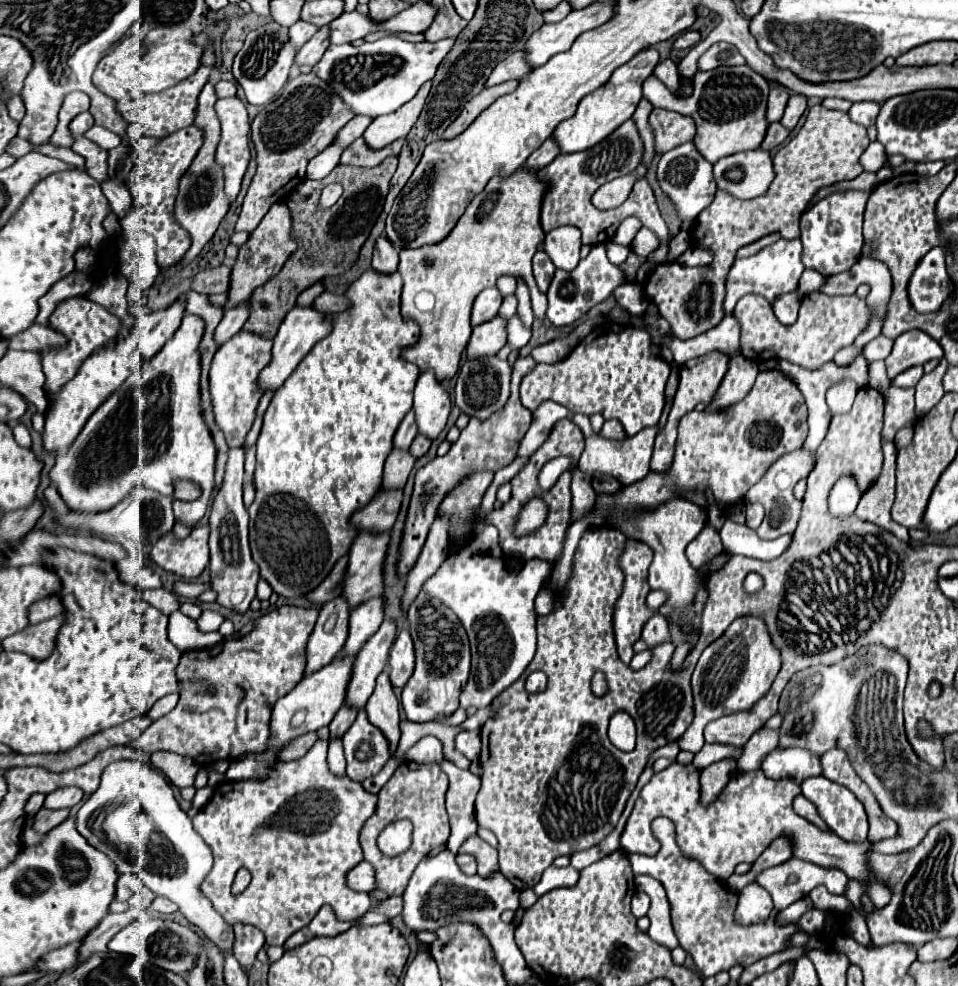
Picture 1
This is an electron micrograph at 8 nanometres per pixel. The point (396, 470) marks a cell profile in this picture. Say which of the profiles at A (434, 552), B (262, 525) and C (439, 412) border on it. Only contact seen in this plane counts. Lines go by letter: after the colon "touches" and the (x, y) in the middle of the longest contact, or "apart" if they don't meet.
A: apart
B: touches (383, 468)
C: apart

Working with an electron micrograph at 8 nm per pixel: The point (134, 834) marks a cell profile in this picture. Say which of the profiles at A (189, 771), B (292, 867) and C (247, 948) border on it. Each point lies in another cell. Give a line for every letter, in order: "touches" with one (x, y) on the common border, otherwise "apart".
A: touches (161, 772)
B: touches (206, 875)
C: touches (234, 939)

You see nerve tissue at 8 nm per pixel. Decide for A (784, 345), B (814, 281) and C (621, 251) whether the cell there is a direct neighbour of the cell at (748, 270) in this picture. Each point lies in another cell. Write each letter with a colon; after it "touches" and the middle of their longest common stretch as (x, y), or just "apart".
A: touches (754, 294)
B: touches (799, 279)
C: apart

